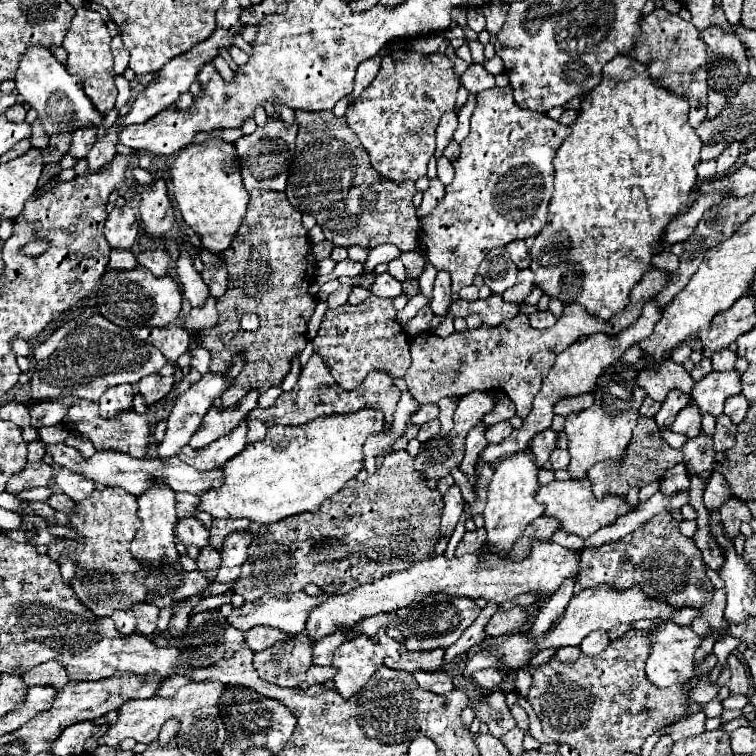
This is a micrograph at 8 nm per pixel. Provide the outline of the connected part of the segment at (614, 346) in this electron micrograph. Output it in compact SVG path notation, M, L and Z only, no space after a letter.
M649 299L649 301L643 305L641 317L639 317L633 325L629 325L627 329L623 329L621 333L617 333L617 335L595 333L595 335L585 337L583 341L575 341L575 343L569 345L563 353L559 353L557 359L555 359L555 363L553 363L553 367L551 367L551 371L549 371L547 377L543 379L541 391L539 391L539 395L537 395L535 401L533 401L533 409L531 409L527 421L525 421L519 429L515 429L507 439L503 439L501 443L487 445L487 447L483 449L483 453L481 453L481 459L487 461L487 463L495 463L495 461L499 461L499 459L503 459L503 457L509 457L509 455L515 455L515 453L519 453L519 451L525 451L525 449L529 447L531 439L533 439L537 433L541 433L541 431L545 431L545 429L551 427L555 401L559 401L559 397L565 397L565 395L579 395L579 393L593 391L595 381L597 381L597 377L601 375L601 371L607 369L611 363L619 361L619 357L621 357L631 345L635 345L635 343L643 341L645 337L649 337L651 331L653 331L653 327L655 327L655 323L661 319L661 313L663 313L663 309L657 305L657 301L655 301L655 299Z

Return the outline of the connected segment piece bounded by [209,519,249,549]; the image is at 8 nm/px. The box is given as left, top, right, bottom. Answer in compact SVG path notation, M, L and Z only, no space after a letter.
M213 519L211 529L209 529L209 533L211 533L209 541L211 541L211 545L213 545L215 549L221 549L221 543L225 541L225 537L227 537L229 533L233 533L233 531L243 531L243 529L247 529L247 525L249 525L249 521L239 521L239 519L227 519L227 521L223 521L223 519Z

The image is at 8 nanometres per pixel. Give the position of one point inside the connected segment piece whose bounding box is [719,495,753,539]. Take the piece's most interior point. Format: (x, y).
(734, 511)

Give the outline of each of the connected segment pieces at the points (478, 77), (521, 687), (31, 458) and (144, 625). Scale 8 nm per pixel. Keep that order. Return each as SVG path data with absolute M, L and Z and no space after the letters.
M473 63L463 75L461 75L461 85L467 89L467 93L479 93L485 89L495 87L495 77L487 73L481 65Z
M525 663L519 671L517 671L517 693L521 697L527 697L531 687L531 671L529 671L529 663Z
M31 441L31 443L27 443L27 449L29 449L29 453L27 453L27 461L29 461L29 463L41 461L43 455L45 455L45 445L43 445L41 441Z
M135 603L133 613L137 617L137 631L141 635L153 635L157 631L157 617L159 617L159 607L147 605L147 603Z

